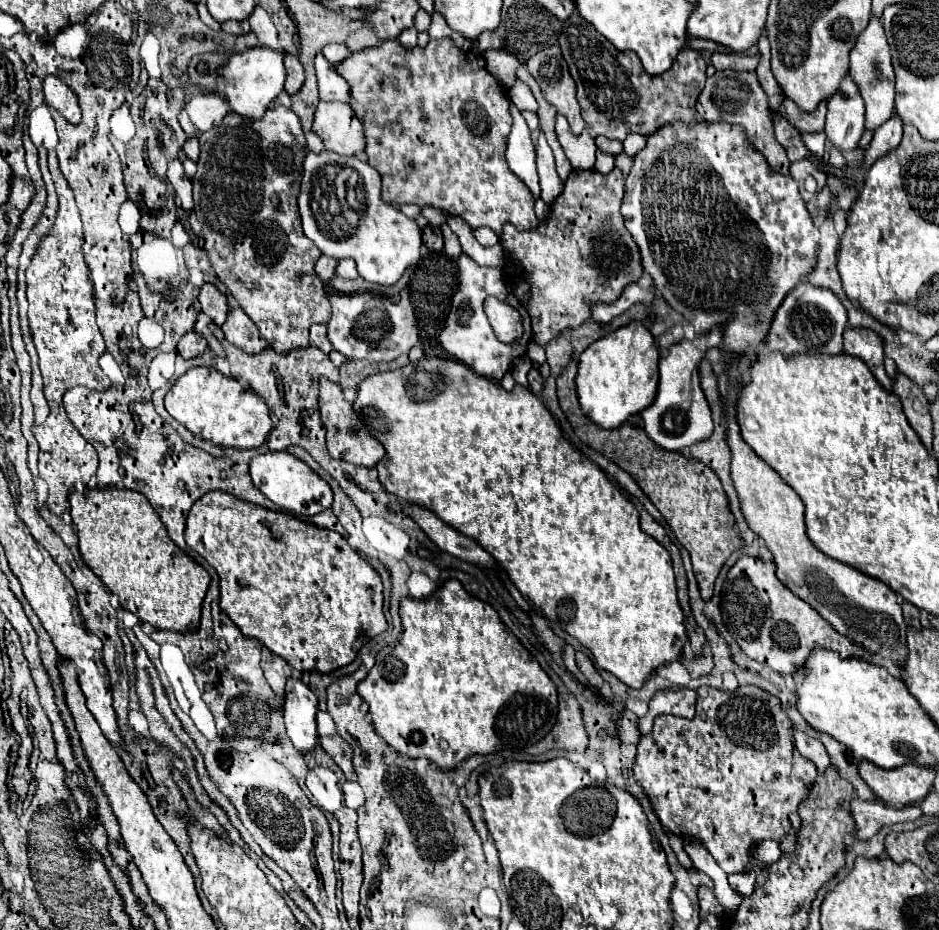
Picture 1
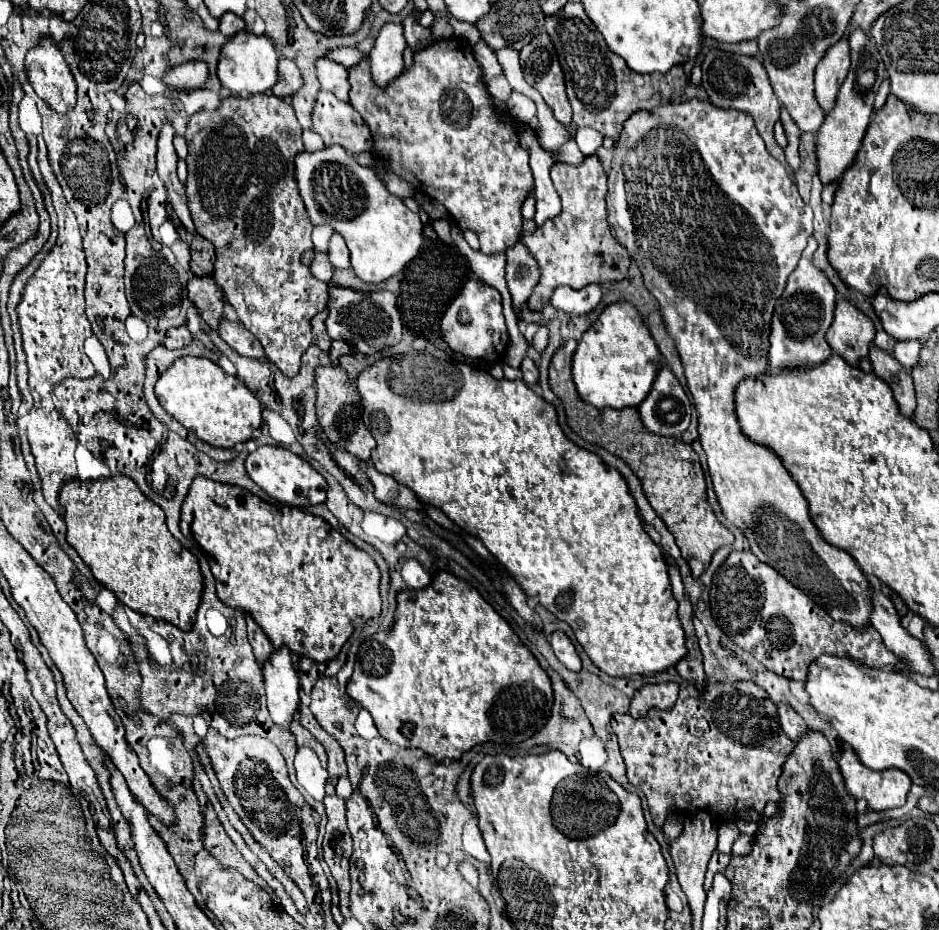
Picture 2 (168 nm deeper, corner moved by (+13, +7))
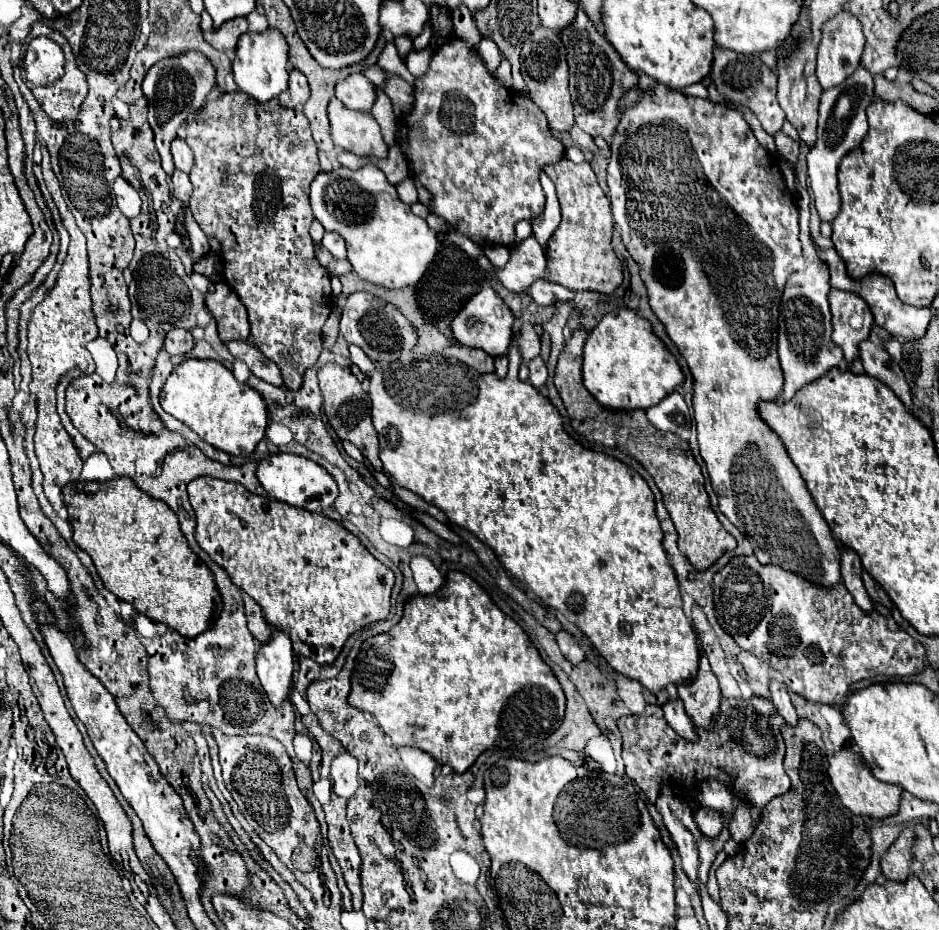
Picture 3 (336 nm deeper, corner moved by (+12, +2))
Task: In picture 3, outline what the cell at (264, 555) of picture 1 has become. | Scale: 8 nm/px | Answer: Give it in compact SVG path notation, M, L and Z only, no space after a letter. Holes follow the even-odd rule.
M200 476L188 484L190 504L196 512L196 540L230 576L230 580L252 596L264 610L272 628L290 634L296 656L314 658L318 664L332 664L344 642L364 624L384 620L390 612L394 572L378 562L362 542L336 520L278 504L268 496L258 496L242 484Z

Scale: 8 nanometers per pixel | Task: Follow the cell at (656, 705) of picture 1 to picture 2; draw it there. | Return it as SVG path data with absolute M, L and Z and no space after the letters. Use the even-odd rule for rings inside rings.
M673 681L667 683L649 683L635 691L631 699L631 717L643 717L649 709L671 709L677 701L679 685Z

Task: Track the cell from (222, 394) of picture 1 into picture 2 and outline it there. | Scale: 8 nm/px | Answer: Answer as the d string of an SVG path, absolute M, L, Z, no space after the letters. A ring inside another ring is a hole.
M179 357L157 381L155 395L161 403L161 407L175 417L187 431L195 433L205 443L211 443L213 447L233 447L237 443L245 443L253 437L253 433L263 425L261 417L261 403L259 399L233 375L227 375L219 365L205 357Z

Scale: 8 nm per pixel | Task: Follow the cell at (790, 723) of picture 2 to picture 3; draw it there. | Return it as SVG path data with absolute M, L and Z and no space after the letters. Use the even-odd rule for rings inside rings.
M772 678L770 680L770 694L772 694L772 702L776 706L776 710L782 714L782 718L792 726L792 724L798 724L798 716L796 716L796 710L790 702L790 694L788 694L788 688L786 684L780 680L780 678Z

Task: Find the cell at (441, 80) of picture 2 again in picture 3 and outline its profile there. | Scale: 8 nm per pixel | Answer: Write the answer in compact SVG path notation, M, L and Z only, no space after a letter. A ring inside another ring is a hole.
M456 38L432 54L428 72L416 78L414 106L406 124L410 132L404 154L414 176L432 194L430 212L442 216L472 242L480 246L510 246L514 242L516 222L534 220L544 210L546 196L540 186L540 172L544 164L554 164L564 158L564 146L552 136L544 112L514 88L502 86L488 72L478 52L466 46L464 40Z

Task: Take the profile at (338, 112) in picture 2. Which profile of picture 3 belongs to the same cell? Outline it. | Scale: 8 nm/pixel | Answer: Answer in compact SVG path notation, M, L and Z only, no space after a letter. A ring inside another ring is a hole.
M334 98L330 100L328 116L332 124L332 140L336 142L336 146L358 156L388 156L390 148L384 142L380 126L370 112L350 110L338 98Z

